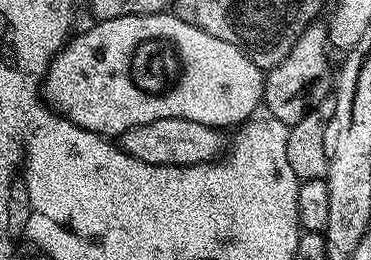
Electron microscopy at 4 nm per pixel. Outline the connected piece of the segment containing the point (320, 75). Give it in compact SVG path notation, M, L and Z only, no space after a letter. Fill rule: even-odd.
M314 22L305 29L305 33L295 42L295 46L291 50L291 54L287 54L287 58L283 58L283 62L279 62L279 66L268 69L265 76L265 93L263 95L263 104L267 109L268 115L274 120L283 122L290 126L297 124L310 110L318 103L317 100L325 92L325 87L330 87L331 80L329 76L329 64L325 61L325 48L327 49L327 28L324 23Z

